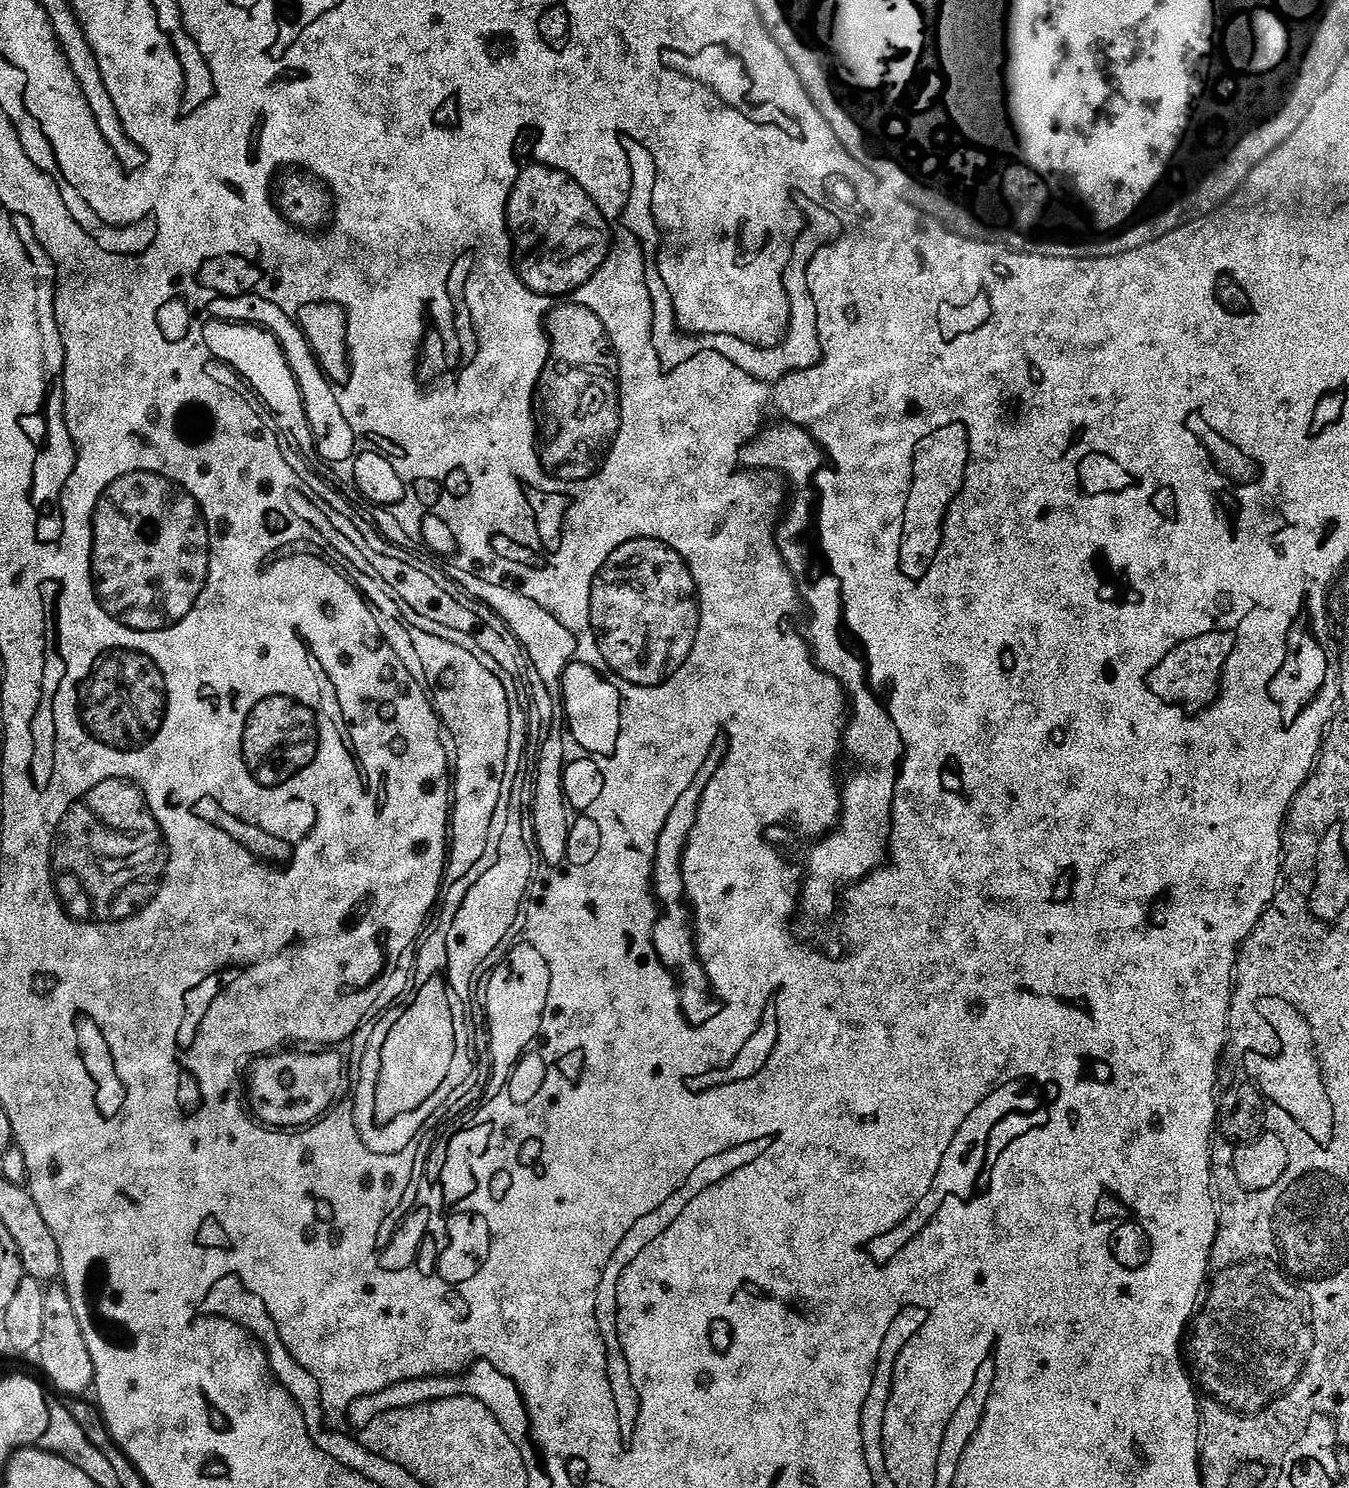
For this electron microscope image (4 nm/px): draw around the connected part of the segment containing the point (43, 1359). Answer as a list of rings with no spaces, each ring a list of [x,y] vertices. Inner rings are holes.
[[[52,1282],[44,1289],[42,1298],[44,1321],[42,1322],[42,1342],[38,1349],[40,1364],[48,1375],[47,1383],[57,1388],[68,1398],[76,1398],[93,1387],[96,1375],[94,1362],[90,1358],[90,1350],[86,1350],[86,1338],[82,1338],[82,1326],[78,1326],[78,1314],[74,1314],[74,1306],[70,1303],[70,1294],[63,1283]]]

